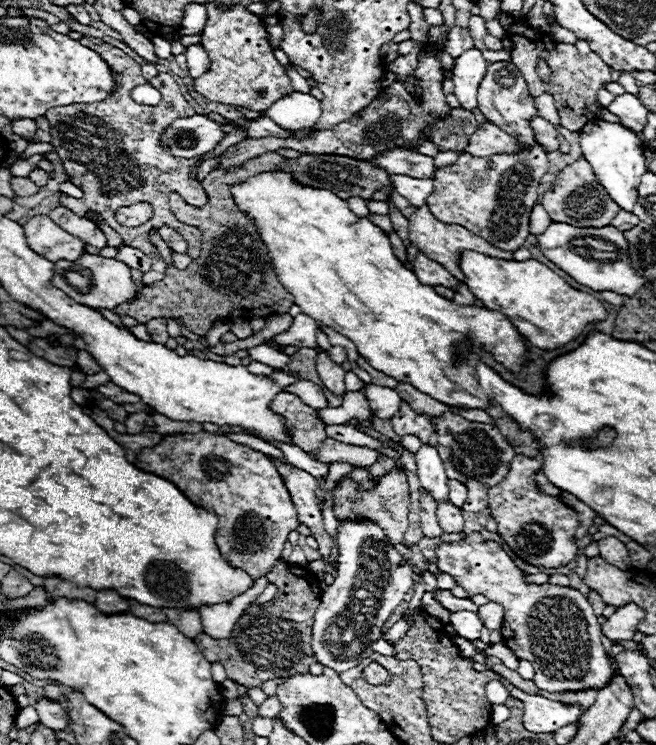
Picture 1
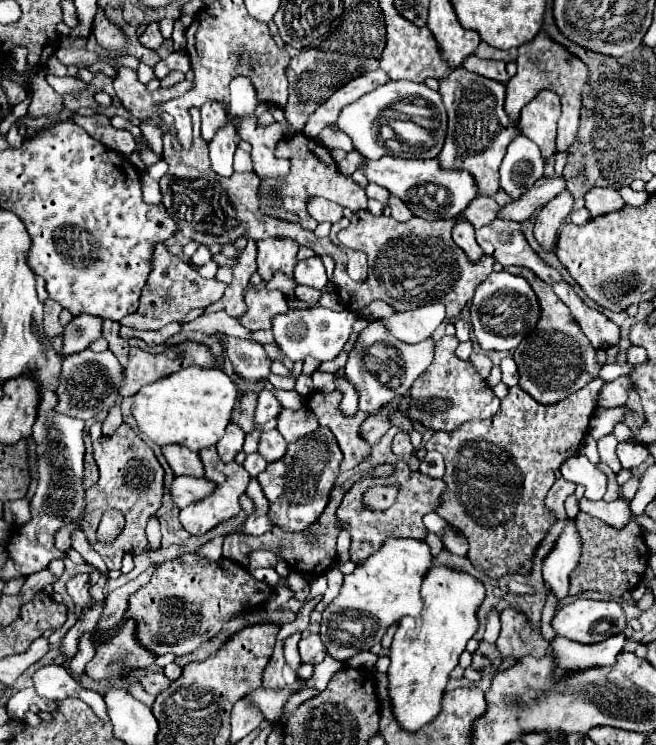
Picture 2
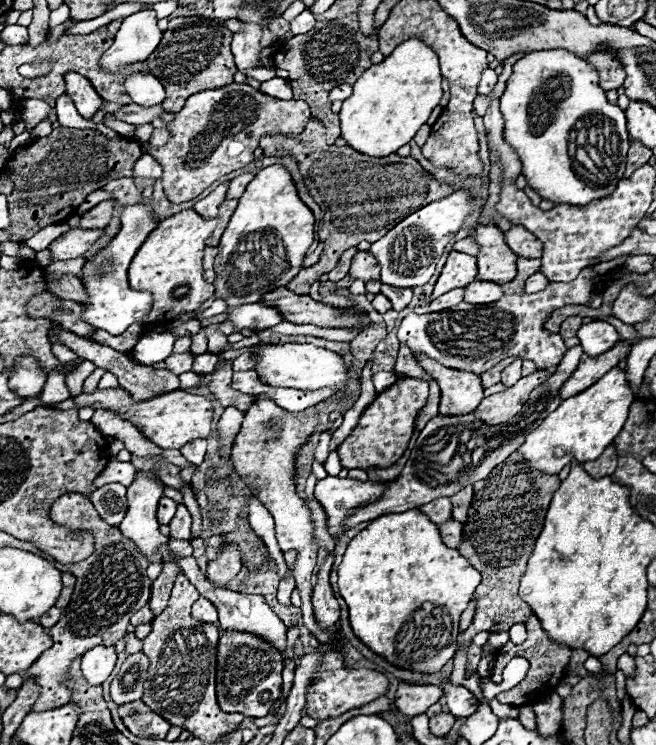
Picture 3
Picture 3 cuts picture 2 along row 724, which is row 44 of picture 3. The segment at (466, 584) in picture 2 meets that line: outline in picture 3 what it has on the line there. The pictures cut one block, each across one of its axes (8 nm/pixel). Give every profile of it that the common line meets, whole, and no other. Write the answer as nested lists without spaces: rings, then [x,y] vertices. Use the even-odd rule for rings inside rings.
[[[410,38],[380,64],[370,66],[352,86],[352,96],[344,100],[340,110],[342,138],[360,154],[384,158],[408,144],[420,126],[426,124],[430,112],[442,98],[440,62],[432,48],[418,38]]]

